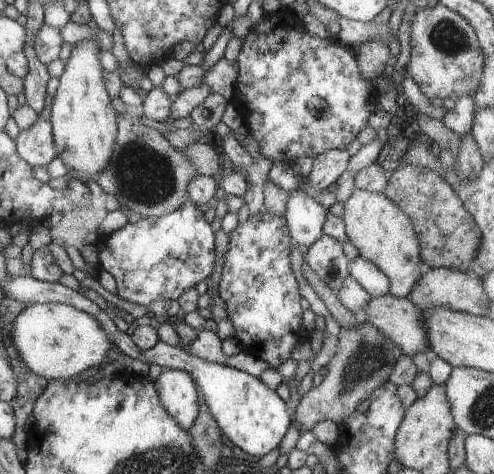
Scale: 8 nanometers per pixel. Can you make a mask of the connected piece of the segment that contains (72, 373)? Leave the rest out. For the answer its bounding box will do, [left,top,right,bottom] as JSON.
[10,303,113,381]

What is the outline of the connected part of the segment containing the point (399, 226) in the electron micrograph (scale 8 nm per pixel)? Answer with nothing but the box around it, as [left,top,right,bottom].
[341,189,431,298]

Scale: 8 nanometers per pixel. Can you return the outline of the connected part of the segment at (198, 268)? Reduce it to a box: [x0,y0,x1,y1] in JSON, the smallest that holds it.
[97,198,216,307]

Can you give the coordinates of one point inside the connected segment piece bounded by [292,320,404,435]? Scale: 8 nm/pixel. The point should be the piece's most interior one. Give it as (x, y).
(364, 360)

